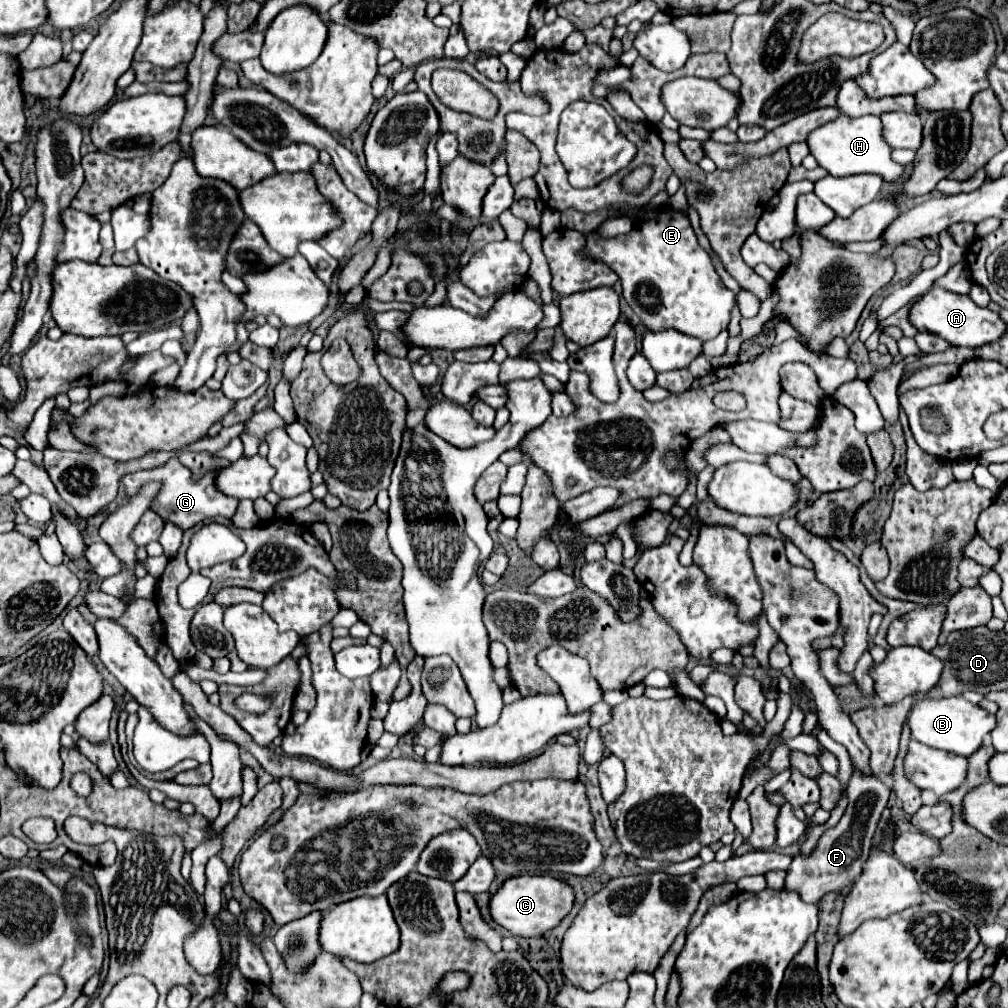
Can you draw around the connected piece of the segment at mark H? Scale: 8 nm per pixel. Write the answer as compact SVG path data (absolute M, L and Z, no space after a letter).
M838 116L836 120L822 124L806 136L810 154L818 160L832 176L850 176L850 174L880 174L884 182L896 182L904 168L890 158L890 146L882 140L882 122L878 116L860 116L856 120L848 116Z

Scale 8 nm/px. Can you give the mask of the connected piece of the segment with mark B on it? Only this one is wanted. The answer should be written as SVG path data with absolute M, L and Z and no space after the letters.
M960 696L944 698L944 700L920 700L908 714L910 736L926 746L940 748L946 752L956 752L960 756L970 756L976 752L984 740L984 736L996 726L996 716L984 712L982 708L966 702Z

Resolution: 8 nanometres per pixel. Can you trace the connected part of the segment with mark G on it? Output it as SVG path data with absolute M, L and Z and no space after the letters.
M178 458L168 460L164 466L158 466L158 468L152 468L152 470L142 470L142 472L134 472L134 474L126 474L122 478L128 496L136 494L136 490L144 482L150 482L150 480L162 482L162 490L160 490L160 494L156 496L156 500L152 502L150 508L156 510L162 516L164 522L172 522L172 524L176 524L182 530L188 530L188 528L192 528L192 526L196 526L196 524L200 524L200 522L204 522L208 518L216 518L216 516L232 518L236 508L238 508L238 500L236 498L224 496L222 492L218 492L214 488L214 474L208 474L202 480L194 482L190 470Z

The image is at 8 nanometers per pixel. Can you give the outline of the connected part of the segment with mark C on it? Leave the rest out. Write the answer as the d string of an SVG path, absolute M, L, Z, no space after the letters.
M512 876L508 878L492 896L490 896L490 902L488 902L488 908L490 908L490 916L492 920L502 926L504 930L508 930L512 936L542 936L546 930L552 930L572 908L572 902L574 902L574 892L572 888L558 880L558 878L552 878L552 876Z

